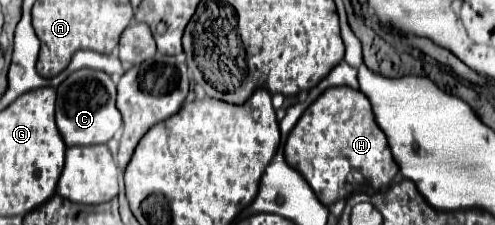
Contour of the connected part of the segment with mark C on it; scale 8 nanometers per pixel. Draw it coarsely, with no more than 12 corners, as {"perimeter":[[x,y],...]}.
{"perimeter":[[71,73],[57,87],[65,145],[107,143],[123,125],[107,73]]}

